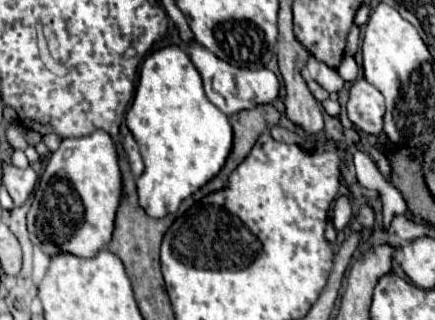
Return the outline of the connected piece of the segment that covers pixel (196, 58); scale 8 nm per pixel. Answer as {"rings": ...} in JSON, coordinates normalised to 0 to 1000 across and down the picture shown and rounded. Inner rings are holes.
{"rings":[[[439,125],[434,131],[434,181],[448,200],[448,213],[457,219],[462,244],[467,244],[467,269],[471,269],[471,300],[522,363],[549,350],[549,344],[572,344],[586,338],[591,325],[623,325],[637,313],[641,300],[641,250],[637,238],[614,219],[572,219],[572,213],[540,213],[513,188],[503,188],[490,163],[480,163],[471,144],[462,144],[457,131]]]}

